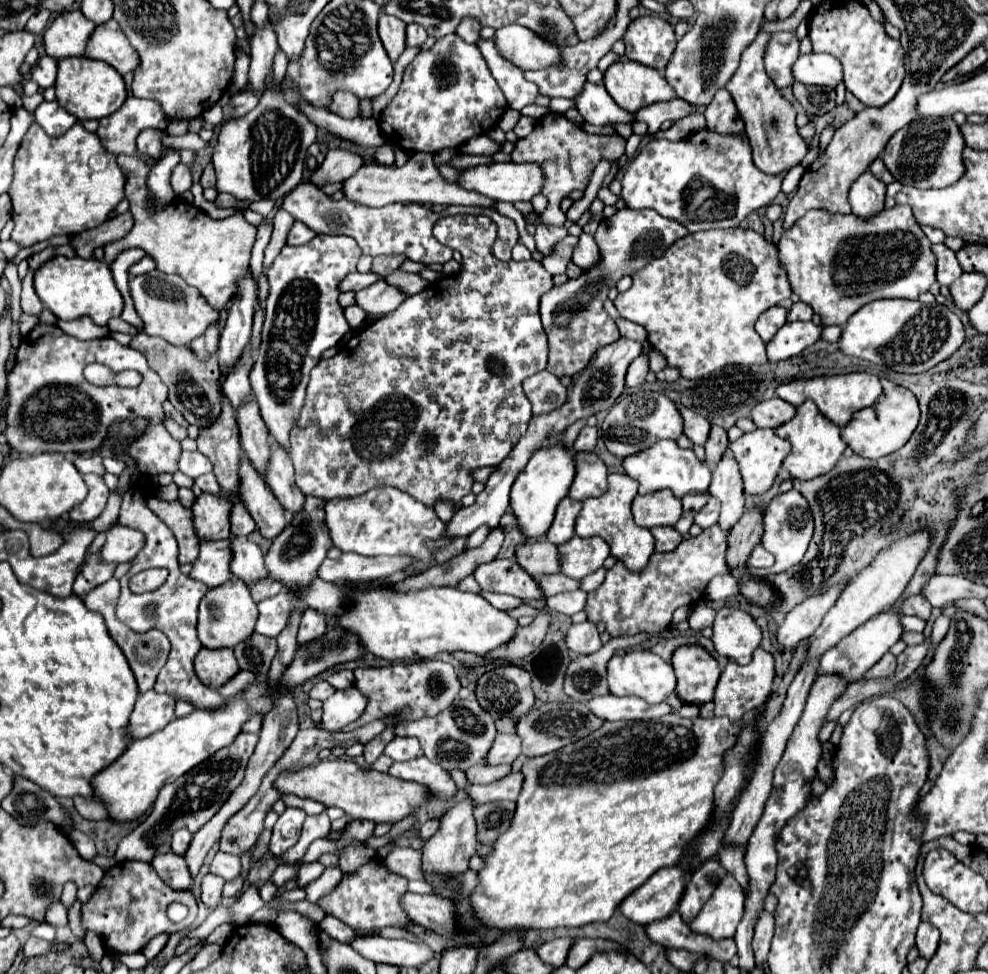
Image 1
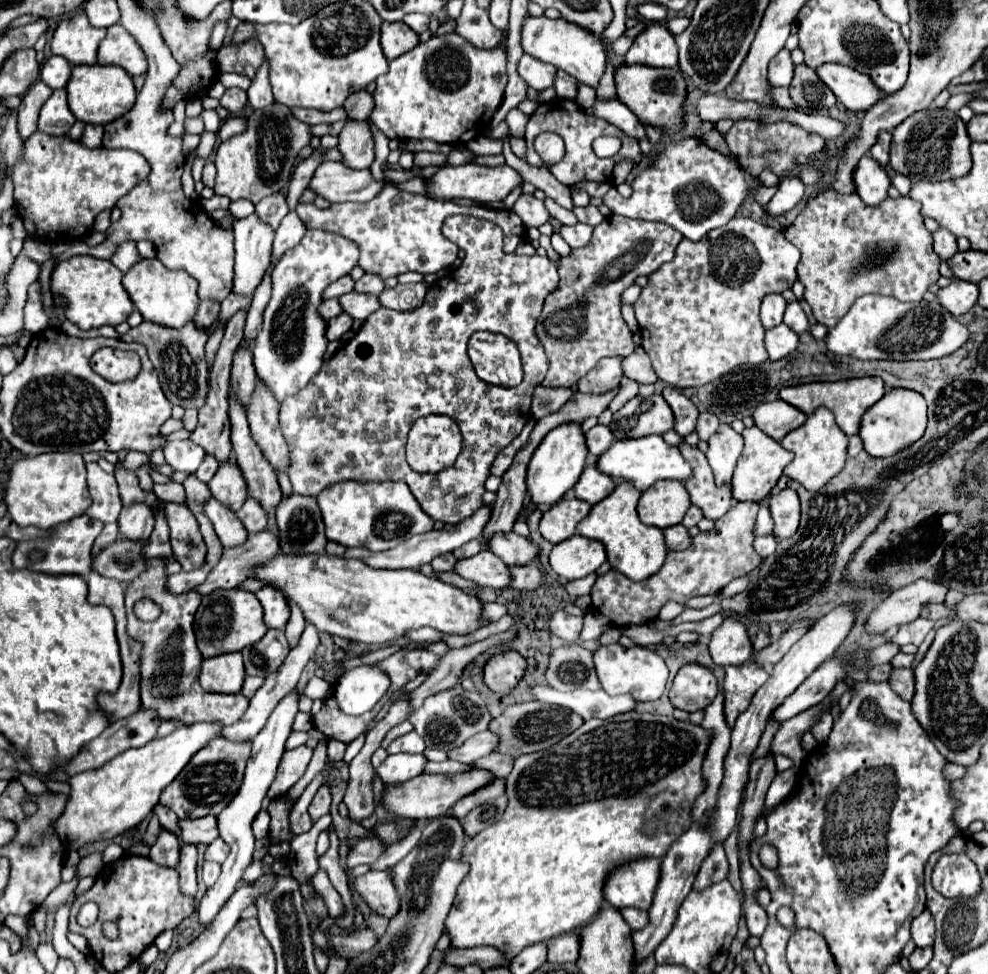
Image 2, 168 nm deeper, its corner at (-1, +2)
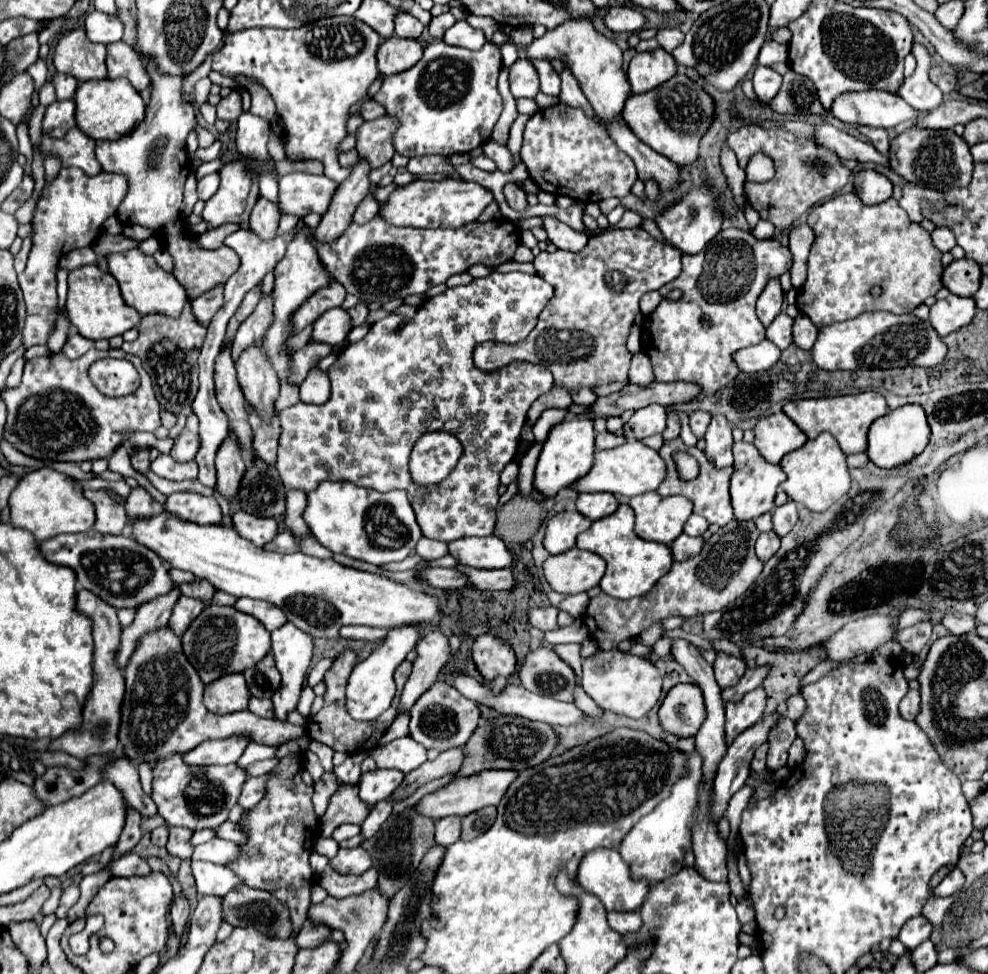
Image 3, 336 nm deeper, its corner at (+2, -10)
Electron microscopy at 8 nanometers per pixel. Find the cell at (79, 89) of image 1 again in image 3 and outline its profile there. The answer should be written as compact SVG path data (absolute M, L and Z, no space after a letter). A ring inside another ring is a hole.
M99 79L83 81L75 91L75 121L77 127L91 139L119 139L127 135L145 117L145 105L129 81Z

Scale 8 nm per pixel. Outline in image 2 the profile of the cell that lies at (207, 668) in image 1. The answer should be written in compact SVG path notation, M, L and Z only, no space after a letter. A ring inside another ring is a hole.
M226 653L202 661L200 683L204 691L238 693L244 681L242 653Z

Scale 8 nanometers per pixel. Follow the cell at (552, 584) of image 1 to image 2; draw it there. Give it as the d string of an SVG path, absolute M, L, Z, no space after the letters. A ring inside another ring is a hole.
M520 565L520 567L508 567L510 569L510 587L514 589L536 589L542 585L544 577L538 569L538 565Z

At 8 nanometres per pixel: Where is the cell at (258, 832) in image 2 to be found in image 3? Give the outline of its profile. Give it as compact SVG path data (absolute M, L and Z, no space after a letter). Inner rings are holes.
M225 821L221 827L219 827L219 837L223 839L229 839L233 841L235 845L243 845L249 837L247 833L241 833L241 827L237 823L231 823L231 821Z

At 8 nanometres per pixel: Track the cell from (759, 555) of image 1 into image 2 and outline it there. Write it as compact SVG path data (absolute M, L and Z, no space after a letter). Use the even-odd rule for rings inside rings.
M770 533L770 535L758 535L758 537L754 539L754 549L756 549L762 557L768 557L768 555L774 553L776 543L778 543L778 539L776 539L772 533Z

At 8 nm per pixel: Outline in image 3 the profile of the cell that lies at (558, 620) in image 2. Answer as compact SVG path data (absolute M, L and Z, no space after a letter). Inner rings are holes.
M547 607L547 609L533 609L529 613L529 623L541 631L557 631L559 623L557 623L557 607Z

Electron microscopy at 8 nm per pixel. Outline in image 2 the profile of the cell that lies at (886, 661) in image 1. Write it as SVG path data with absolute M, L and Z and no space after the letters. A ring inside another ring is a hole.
M892 669L888 681L890 681L892 689L904 701L912 701L912 697L914 697L914 671L912 669Z

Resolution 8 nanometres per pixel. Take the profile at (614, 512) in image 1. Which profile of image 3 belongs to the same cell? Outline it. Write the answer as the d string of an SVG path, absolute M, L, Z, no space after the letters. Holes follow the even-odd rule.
M619 505L611 517L603 517L591 523L587 531L577 537L577 547L601 555L607 563L605 575L601 579L601 589L617 599L631 599L645 595L669 569L673 563L671 549L663 543L649 543L635 535L633 531L633 509L629 505Z

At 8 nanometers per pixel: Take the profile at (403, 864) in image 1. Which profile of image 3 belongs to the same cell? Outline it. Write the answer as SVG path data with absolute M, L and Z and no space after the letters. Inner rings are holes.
M355 847L355 849L339 849L337 857L329 861L329 865L345 875L345 873L365 873L371 867L371 857L367 855L367 851L363 847Z

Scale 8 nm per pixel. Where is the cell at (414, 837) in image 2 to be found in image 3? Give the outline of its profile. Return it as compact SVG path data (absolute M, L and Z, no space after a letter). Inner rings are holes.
M325 867L325 871L319 875L319 885L327 889L333 897L347 897L375 889L377 879L379 873L375 867L371 867L363 875L339 875L333 867Z

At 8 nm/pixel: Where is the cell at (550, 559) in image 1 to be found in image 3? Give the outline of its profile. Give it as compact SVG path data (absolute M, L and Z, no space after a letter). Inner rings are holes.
M463 537L449 543L449 553L467 567L477 569L507 569L513 565L513 553L495 537Z

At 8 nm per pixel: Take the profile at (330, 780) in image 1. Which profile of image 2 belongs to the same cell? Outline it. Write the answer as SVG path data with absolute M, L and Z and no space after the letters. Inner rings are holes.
M470 769L470 771L462 771L462 773L452 773L452 775L424 773L424 775L410 779L410 781L404 781L404 783L386 785L384 805L398 819L434 819L434 817L446 815L458 799L486 787L494 779L496 779L496 775L488 769Z

